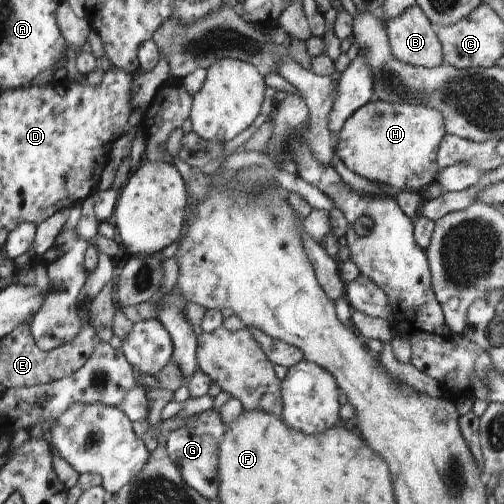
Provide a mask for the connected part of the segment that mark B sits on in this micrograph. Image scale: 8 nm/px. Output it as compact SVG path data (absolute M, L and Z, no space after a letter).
M410 6L400 16L384 23L393 58L427 68L443 64L440 40L420 6Z

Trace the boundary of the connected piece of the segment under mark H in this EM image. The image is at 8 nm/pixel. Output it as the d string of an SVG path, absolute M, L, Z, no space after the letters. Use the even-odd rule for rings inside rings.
M374 98L356 110L356 113L348 118L342 129L335 135L335 154L348 170L370 182L379 183L392 194L404 190L419 193L433 184L436 176L441 172L437 164L437 156L439 146L447 134L445 126L442 112L427 104L404 102L404 100L383 102Z

